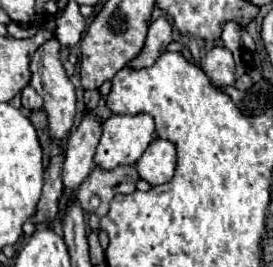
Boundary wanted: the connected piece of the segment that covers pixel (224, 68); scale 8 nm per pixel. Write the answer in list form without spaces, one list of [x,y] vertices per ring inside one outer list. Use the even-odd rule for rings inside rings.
[[[215,46],[211,48],[201,60],[201,68],[217,88],[231,86],[235,82],[235,62],[233,54],[225,46]]]

